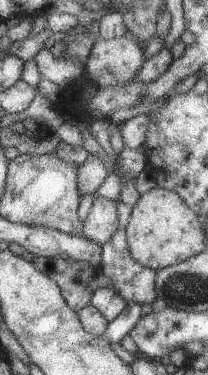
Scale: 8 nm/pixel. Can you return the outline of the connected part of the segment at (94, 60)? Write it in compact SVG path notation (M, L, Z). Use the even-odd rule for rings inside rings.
M129 35L96 38L83 64L84 74L94 86L130 82L145 59L141 50L141 43Z

